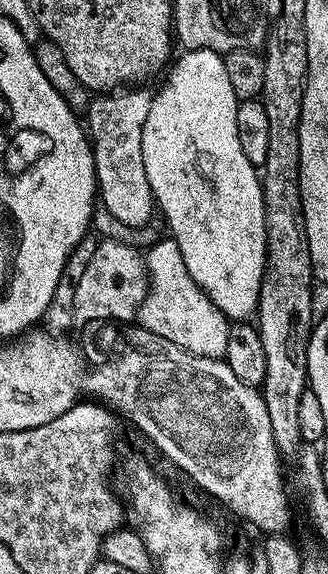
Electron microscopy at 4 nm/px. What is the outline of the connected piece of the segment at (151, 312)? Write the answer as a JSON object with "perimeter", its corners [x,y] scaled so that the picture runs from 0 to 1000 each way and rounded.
{"perimeter":[[[500,415],[448,439],[454,509],[421,537],[427,570],[460,575],[552,606],[631,624],[677,625],[698,610],[701,559],[643,526],[628,509],[570,477],[558,443],[524,415]]]}

